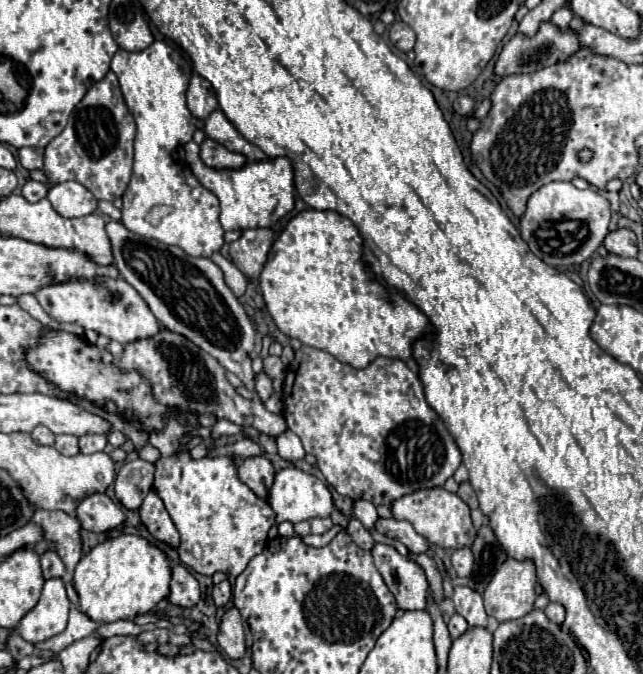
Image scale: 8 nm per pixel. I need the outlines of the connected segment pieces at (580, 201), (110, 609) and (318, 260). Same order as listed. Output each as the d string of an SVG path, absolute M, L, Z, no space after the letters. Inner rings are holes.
M547 183L527 201L527 211L519 219L519 235L529 249L553 267L579 265L599 249L609 233L609 201L591 189L577 189L571 183Z
M119 535L93 547L77 563L75 577L73 577L73 585L79 593L79 609L97 623L111 623L117 619L135 619L135 615L149 613L159 601L167 599L169 583L171 583L171 563L167 553L139 535Z
M317 209L297 213L271 245L267 263L261 269L259 291L265 307L281 333L299 339L303 345L323 349L351 367L363 369L379 355L407 361L411 359L411 343L427 333L431 325L415 305L407 303L403 297L391 297L385 287L373 279L369 267L361 261L361 251L359 231L347 217L335 211Z

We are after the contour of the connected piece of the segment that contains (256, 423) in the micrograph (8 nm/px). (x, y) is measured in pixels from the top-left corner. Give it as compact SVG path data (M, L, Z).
M165 327L157 335L139 339L123 345L123 351L113 359L121 371L137 371L151 385L151 395L157 403L173 407L185 413L213 415L217 419L227 419L239 427L255 427L257 431L279 437L287 425L281 415L269 413L261 401L249 401L237 393L237 389L227 381L225 367L205 351L201 351L187 337L173 333Z

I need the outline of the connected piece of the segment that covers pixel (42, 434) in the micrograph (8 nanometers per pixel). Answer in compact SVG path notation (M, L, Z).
M37 425L33 431L31 431L31 437L35 443L39 445L53 445L55 443L55 435L51 431L47 431L47 427L43 425Z

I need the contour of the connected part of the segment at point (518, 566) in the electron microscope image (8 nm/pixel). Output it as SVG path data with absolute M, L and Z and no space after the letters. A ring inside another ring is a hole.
M507 559L485 587L485 611L497 621L527 615L535 603L535 565L531 559Z

